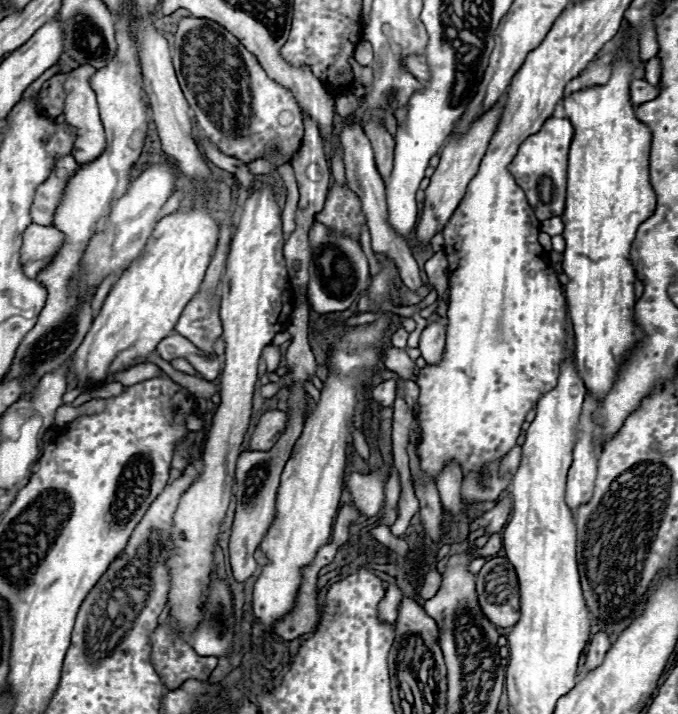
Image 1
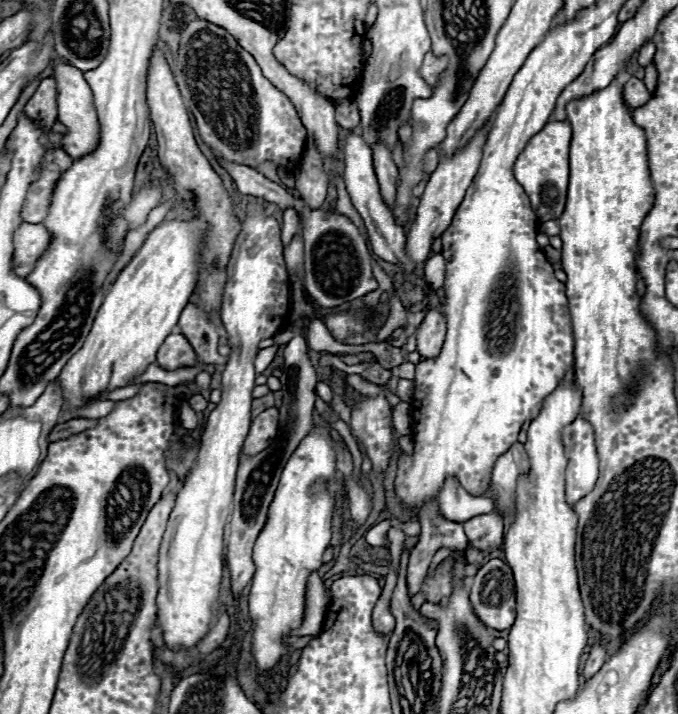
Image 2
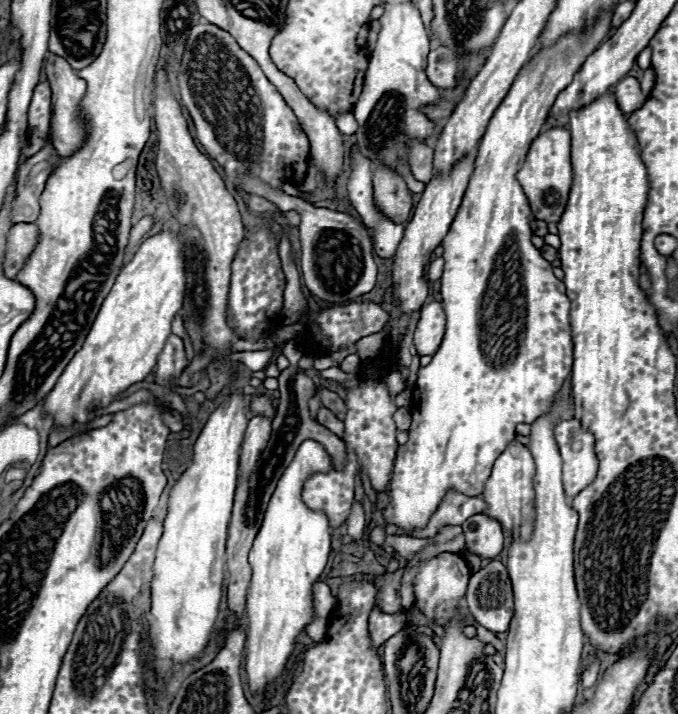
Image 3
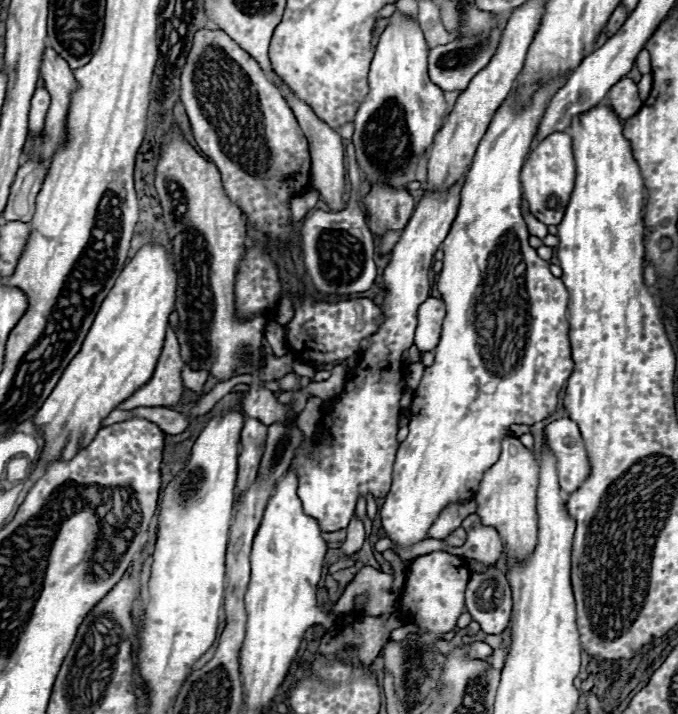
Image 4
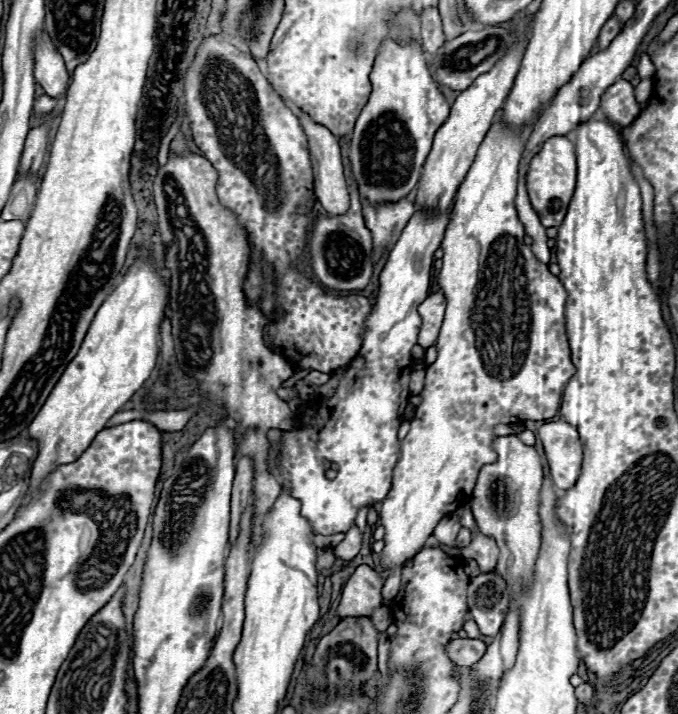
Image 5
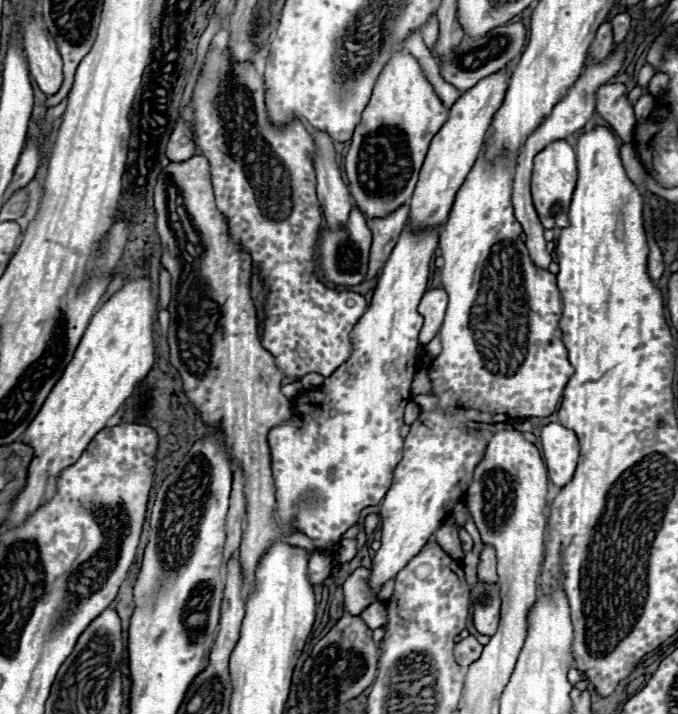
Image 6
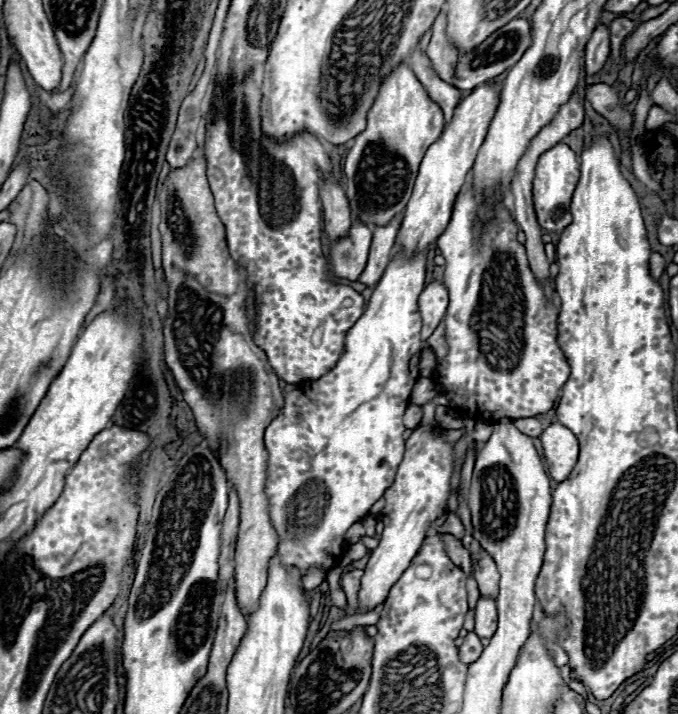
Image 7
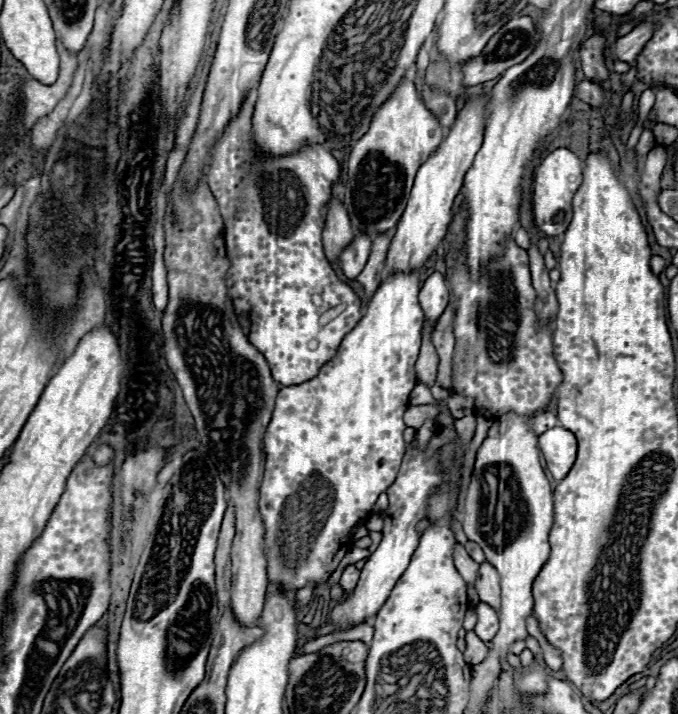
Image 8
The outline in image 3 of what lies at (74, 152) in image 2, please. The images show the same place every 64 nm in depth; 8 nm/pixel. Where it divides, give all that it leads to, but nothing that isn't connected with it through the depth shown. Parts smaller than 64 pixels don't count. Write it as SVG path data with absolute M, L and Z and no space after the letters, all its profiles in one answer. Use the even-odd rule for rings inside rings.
M52 52L46 54L44 70L46 70L46 78L50 82L50 90L52 90L52 116L50 116L48 142L52 144L52 148L56 150L58 156L70 156L74 150L80 148L80 144L84 140L84 126L76 112L78 112L80 100L86 92L86 82L82 78L78 78L76 70L66 60L60 60L60 56L54 56ZM54 60L56 60L56 64L54 64Z

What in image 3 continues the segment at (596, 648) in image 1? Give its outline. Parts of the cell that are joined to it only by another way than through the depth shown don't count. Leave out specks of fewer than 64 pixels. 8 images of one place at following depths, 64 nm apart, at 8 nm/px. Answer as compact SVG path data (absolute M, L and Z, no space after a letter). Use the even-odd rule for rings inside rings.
M596 658L594 664L590 664L590 666L584 670L584 674L582 674L582 686L584 686L584 688L592 688L592 686L594 686L594 682L596 682L596 678L598 678L598 668L600 668L600 660Z

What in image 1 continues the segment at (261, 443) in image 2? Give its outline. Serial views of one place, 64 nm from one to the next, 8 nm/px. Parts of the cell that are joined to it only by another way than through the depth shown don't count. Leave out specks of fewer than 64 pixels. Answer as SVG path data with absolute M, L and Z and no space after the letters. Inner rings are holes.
M268 410L260 416L252 436L250 436L250 442L248 442L248 448L252 452L256 450L268 450L272 448L272 444L280 438L280 434L284 432L286 428L286 412L274 412L274 410Z

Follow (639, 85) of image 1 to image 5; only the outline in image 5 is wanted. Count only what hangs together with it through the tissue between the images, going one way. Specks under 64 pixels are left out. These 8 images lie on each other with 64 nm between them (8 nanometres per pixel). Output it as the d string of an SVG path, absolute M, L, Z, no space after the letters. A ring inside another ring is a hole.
M626 80L614 82L600 98L600 110L606 114L610 122L614 122L620 130L626 130L632 120L636 120L640 108L634 100L634 88Z

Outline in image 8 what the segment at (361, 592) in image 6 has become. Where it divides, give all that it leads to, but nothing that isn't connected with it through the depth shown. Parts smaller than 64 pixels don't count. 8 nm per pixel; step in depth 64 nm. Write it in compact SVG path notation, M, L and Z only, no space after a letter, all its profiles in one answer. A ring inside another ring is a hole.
M354 564L346 566L344 572L342 572L342 578L340 578L340 586L346 590L346 592L352 592L356 582L358 582L358 576L360 576L360 570L356 570Z

